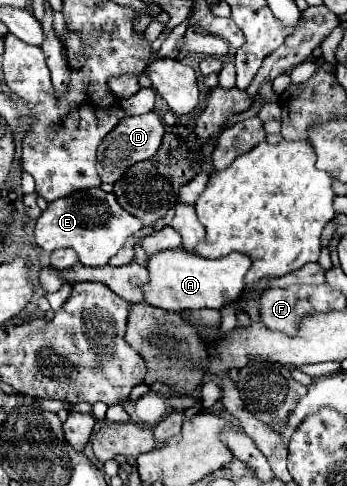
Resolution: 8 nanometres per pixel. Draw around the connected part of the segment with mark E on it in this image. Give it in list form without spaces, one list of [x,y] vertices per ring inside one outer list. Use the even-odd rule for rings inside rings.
[[[99,187],[75,191],[69,197],[49,203],[49,207],[41,213],[35,225],[35,243],[45,251],[55,251],[61,247],[71,247],[79,253],[79,261],[83,265],[101,267],[107,265],[111,257],[123,249],[125,241],[139,233],[145,225],[127,213],[115,199],[113,193],[105,193]]]

